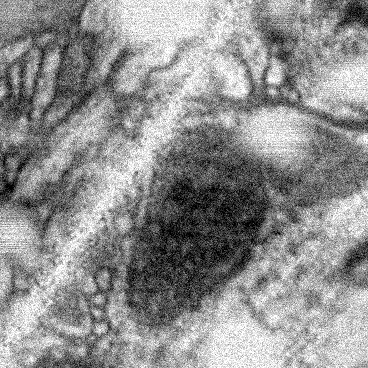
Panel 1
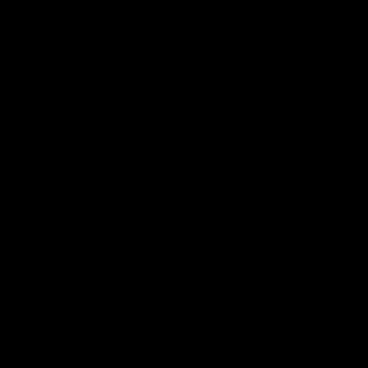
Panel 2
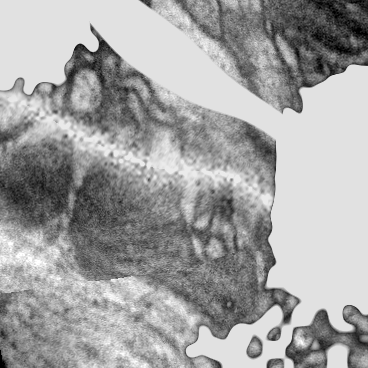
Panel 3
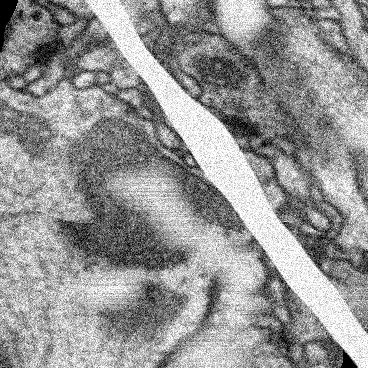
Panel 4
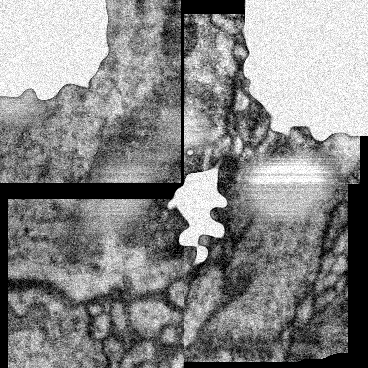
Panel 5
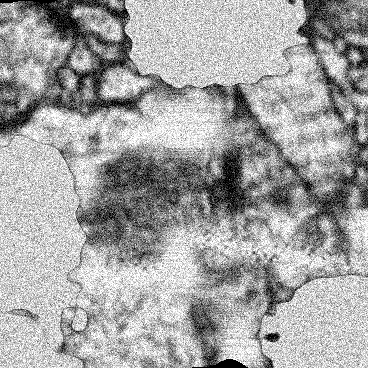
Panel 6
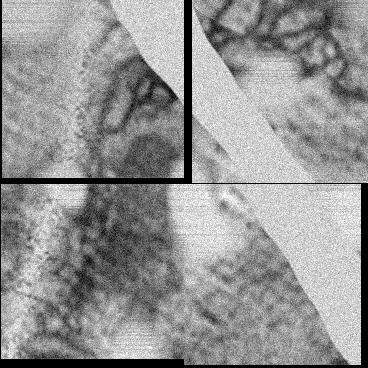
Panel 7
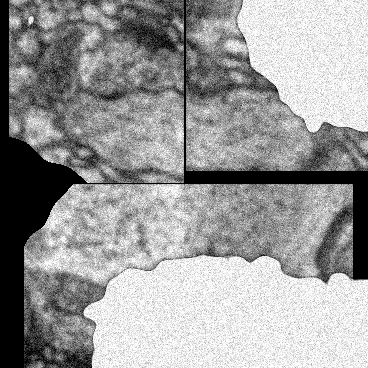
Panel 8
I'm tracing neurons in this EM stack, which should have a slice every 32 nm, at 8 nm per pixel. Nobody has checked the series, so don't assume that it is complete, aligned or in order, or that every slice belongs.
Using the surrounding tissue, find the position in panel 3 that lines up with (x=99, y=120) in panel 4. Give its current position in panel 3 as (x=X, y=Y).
(x=251, y=312)

